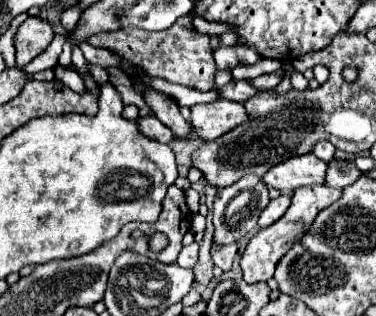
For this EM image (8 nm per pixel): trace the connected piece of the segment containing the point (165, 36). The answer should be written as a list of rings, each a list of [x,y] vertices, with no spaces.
[[[184,16],[184,20],[178,20],[168,30],[162,32],[128,28],[128,30],[116,30],[112,34],[96,34],[88,42],[96,48],[108,48],[122,60],[142,68],[150,76],[158,76],[174,84],[184,84],[208,92],[214,86],[214,72],[216,72],[216,64],[210,50],[210,38],[194,32],[190,24],[192,24],[190,16]]]

